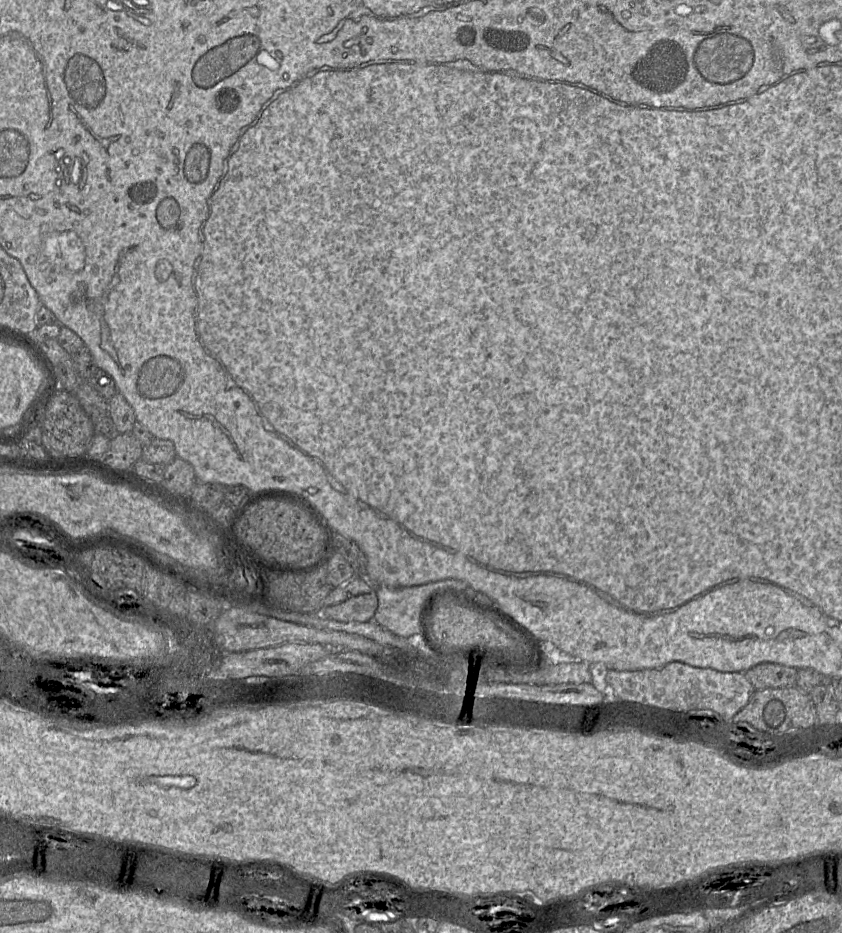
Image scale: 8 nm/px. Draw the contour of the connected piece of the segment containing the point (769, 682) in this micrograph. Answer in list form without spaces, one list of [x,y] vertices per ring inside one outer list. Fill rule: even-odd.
[[[761,663],[745,672],[755,690],[796,684],[797,669],[775,663]]]

